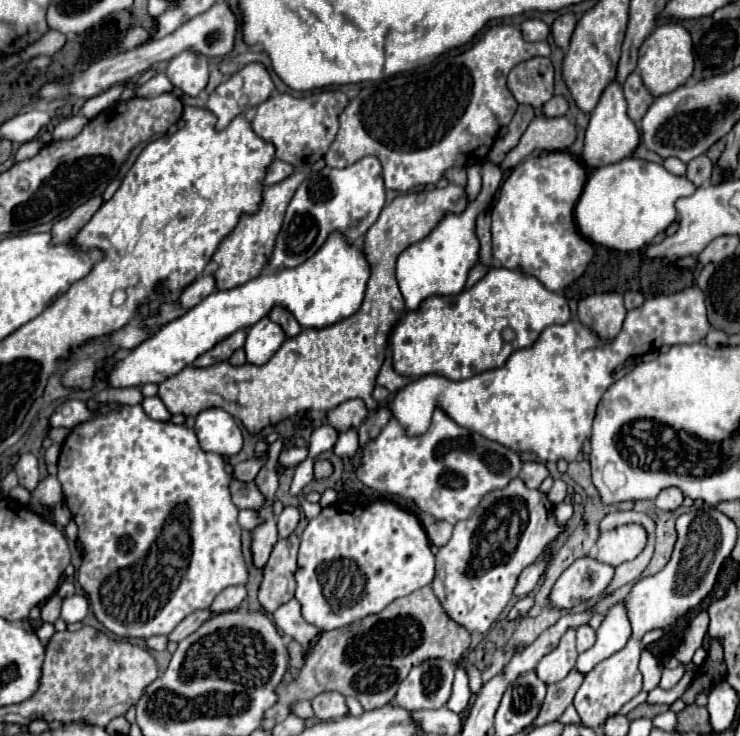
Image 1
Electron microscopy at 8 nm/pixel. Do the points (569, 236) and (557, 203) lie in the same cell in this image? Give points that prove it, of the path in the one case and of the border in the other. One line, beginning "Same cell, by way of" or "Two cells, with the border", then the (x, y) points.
Same cell, by way of (568, 219)

